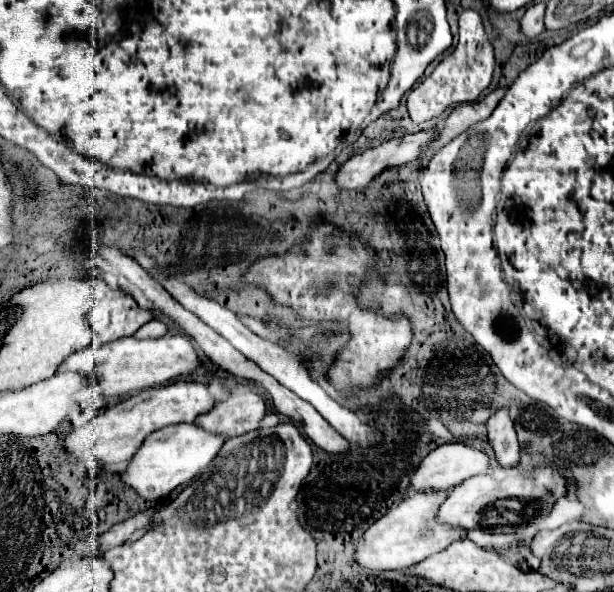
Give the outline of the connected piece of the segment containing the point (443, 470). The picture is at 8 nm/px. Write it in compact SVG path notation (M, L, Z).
M446 443L428 453L410 483L416 489L452 489L464 479L488 471L490 455L484 449L464 443Z

